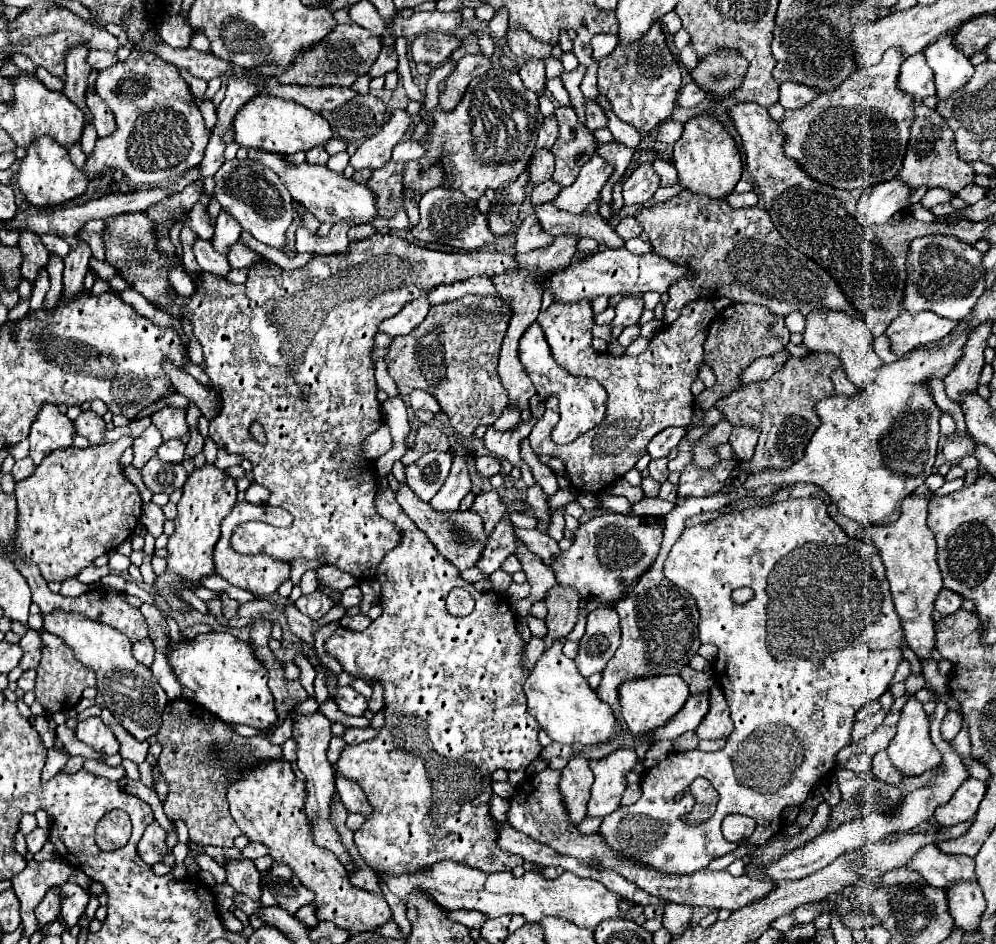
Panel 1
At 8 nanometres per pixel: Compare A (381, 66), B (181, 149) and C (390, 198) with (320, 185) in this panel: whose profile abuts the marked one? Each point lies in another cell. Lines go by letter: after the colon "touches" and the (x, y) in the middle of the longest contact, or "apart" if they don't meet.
A: apart
B: apart
C: touches (376, 198)

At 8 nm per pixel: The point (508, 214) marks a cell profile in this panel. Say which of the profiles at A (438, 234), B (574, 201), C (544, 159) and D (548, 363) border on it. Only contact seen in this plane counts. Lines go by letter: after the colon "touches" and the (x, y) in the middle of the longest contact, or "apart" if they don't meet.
A: touches (488, 227)
B: apart
C: touches (530, 171)
D: apart

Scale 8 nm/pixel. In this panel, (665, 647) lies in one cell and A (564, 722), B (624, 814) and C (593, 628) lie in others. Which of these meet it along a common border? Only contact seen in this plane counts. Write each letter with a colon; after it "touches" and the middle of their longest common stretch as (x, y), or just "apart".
A: touches (609, 705)
B: touches (690, 596)
C: touches (620, 638)

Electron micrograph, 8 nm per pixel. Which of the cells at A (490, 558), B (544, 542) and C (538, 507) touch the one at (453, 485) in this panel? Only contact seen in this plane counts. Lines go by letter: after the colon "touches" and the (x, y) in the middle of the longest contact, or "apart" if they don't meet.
A: apart
B: apart
C: apart

